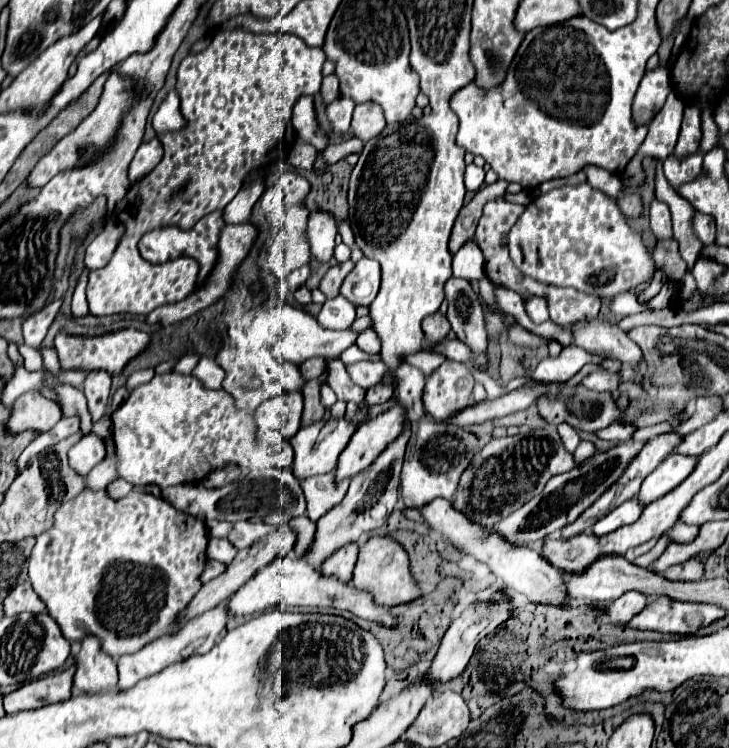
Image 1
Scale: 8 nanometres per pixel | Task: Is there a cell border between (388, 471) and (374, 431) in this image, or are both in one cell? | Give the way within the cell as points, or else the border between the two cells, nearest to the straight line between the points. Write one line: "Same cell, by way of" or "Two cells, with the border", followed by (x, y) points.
Two cells, with the border (360, 473), (361, 471), (366, 471), (367, 467), (370, 467), (371, 463), (374, 463), (375, 459), (379, 458), (385, 447), (395, 441), (403, 431)

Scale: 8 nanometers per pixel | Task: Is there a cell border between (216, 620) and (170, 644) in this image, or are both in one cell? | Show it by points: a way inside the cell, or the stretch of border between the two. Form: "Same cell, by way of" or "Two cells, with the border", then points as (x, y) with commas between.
Same cell, by way of (193, 634)

